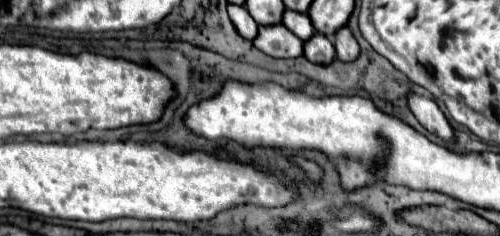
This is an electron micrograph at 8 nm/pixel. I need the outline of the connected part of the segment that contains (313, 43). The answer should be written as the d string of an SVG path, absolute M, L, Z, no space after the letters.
M316 32L310 40L304 42L304 56L310 62L318 62L318 64L330 64L334 60L334 46L332 42L322 36L320 32Z

